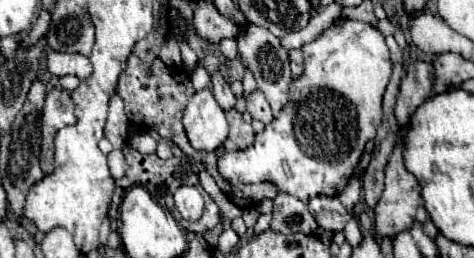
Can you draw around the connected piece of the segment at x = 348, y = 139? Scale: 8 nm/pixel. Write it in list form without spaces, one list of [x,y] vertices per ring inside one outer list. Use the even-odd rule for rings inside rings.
[[[339,19],[301,49],[305,73],[291,83],[289,103],[251,147],[225,153],[219,159],[219,173],[229,185],[269,181],[307,203],[315,195],[339,195],[365,143],[375,137],[381,125],[381,99],[391,79],[391,55],[377,27],[353,19]]]

